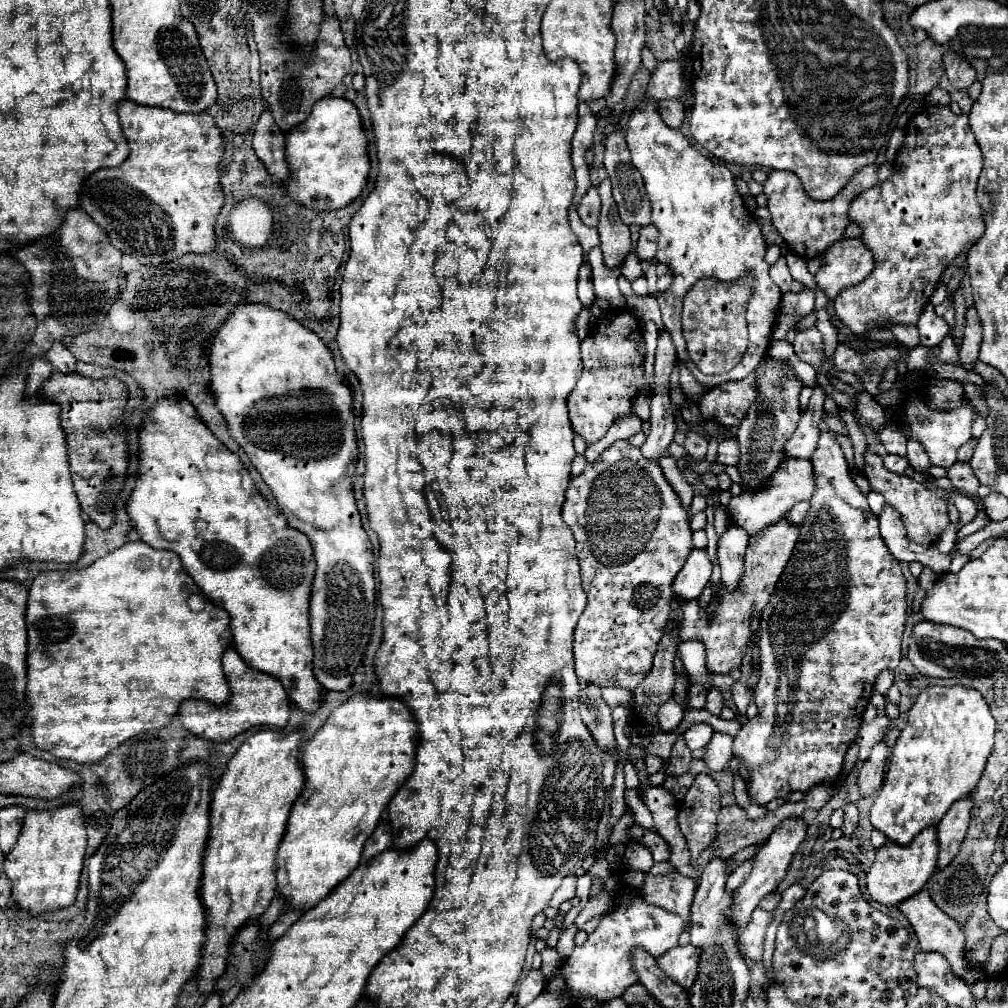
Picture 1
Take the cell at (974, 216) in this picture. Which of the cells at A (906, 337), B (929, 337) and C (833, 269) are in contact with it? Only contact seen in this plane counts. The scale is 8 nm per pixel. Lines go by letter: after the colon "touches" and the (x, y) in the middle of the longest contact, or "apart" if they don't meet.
A: touches (902, 324)
B: touches (921, 312)
C: touches (867, 275)

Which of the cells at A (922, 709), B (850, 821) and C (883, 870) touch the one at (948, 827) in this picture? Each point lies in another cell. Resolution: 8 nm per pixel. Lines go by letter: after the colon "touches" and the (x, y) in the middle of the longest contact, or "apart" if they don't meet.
A: touches (949, 808)
B: apart
C: touches (937, 847)

